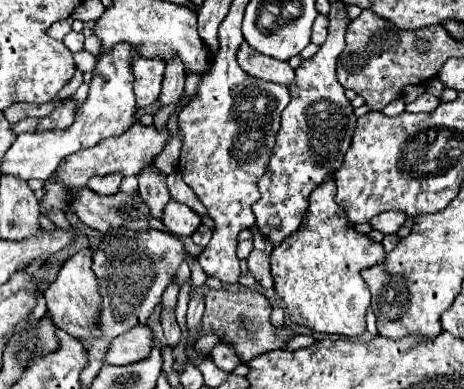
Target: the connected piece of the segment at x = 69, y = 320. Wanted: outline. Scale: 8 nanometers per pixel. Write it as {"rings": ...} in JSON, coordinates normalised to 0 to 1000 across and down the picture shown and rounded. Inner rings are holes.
{"rings":[[[175,640],[136,676],[123,717],[97,748],[97,769],[106,810],[114,815],[127,846],[149,856],[153,866],[213,861],[213,846],[205,841],[205,815],[209,815],[209,789],[218,789],[218,758],[209,758],[209,717],[200,712],[196,697],[196,640]]]}

